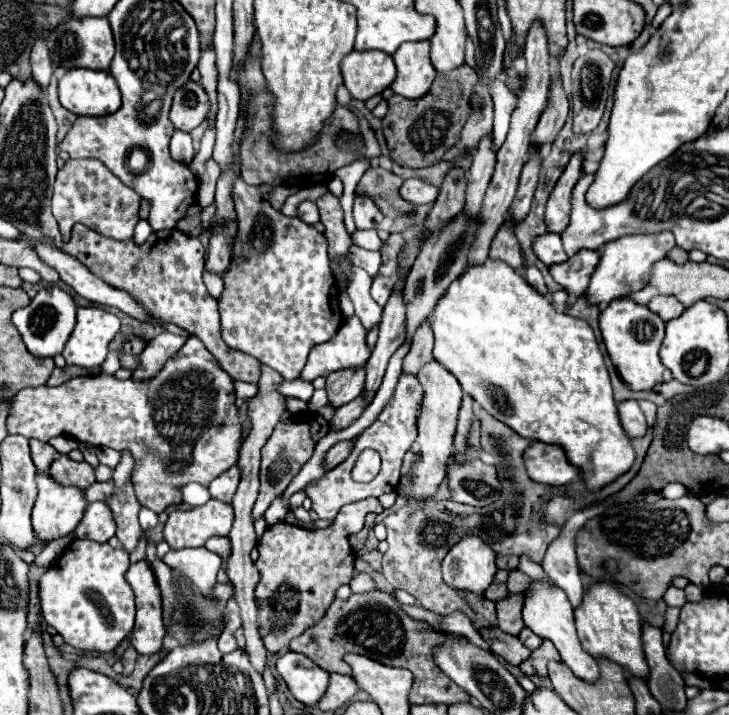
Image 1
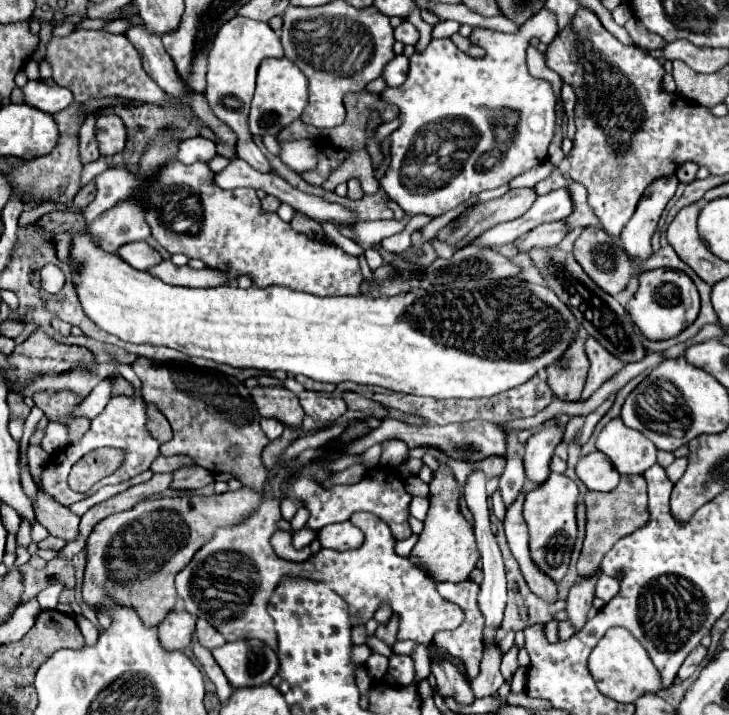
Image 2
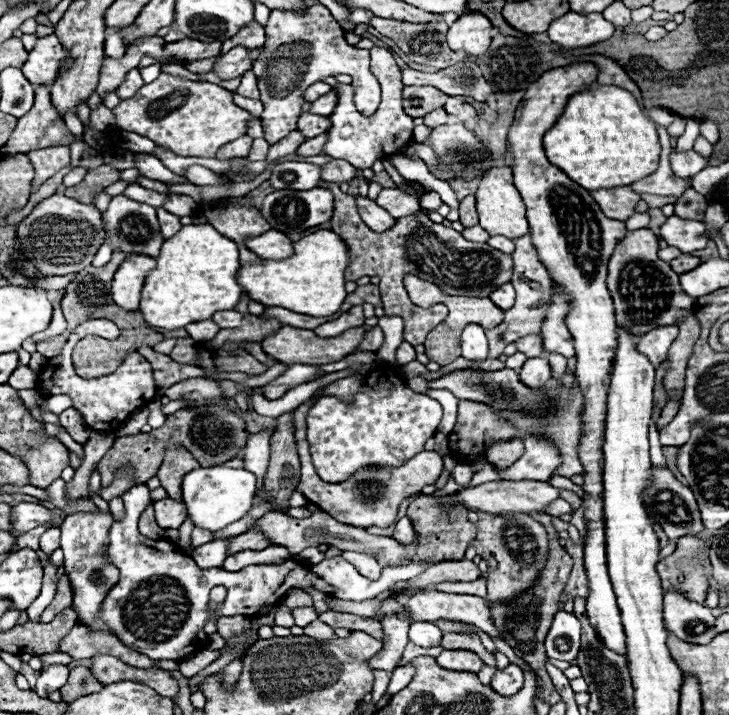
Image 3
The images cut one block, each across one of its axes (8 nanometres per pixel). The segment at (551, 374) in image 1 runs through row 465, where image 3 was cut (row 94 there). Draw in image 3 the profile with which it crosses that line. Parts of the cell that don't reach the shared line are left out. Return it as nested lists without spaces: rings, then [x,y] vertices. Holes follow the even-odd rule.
[[[598,86],[568,98],[558,122],[544,134],[548,160],[586,190],[628,186],[658,168],[660,142],[656,124],[644,116],[632,92]]]

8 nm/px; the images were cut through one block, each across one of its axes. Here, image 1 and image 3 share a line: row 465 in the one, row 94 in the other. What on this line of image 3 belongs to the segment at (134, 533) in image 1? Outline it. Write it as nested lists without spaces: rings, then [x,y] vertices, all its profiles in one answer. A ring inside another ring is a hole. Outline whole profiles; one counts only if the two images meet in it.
[[[132,68],[132,70],[128,70],[126,72],[126,76],[124,76],[124,80],[122,80],[122,84],[118,86],[118,96],[124,100],[124,98],[128,98],[128,96],[132,96],[132,94],[136,94],[138,92],[138,88],[142,86],[144,82],[142,82],[142,78],[140,78],[140,72],[138,72],[138,68]]]

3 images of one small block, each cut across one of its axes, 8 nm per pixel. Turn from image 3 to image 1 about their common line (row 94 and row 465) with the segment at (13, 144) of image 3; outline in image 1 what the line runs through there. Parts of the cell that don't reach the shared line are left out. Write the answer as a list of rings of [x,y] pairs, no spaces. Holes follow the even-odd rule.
[[[30,440],[30,450],[32,450],[32,460],[38,472],[46,472],[56,458],[56,450],[50,444],[40,440]]]

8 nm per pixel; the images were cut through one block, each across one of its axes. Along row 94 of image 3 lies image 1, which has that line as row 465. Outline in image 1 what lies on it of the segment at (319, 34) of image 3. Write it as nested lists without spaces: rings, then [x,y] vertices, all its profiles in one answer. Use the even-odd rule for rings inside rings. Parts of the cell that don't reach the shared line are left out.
[[[296,420],[296,422],[290,422],[290,424],[282,424],[278,422],[270,440],[266,442],[266,446],[262,448],[262,466],[260,466],[260,494],[258,494],[258,500],[254,504],[254,510],[252,510],[252,516],[258,518],[266,512],[266,508],[270,506],[270,502],[280,496],[288,484],[292,482],[292,478],[300,472],[300,468],[310,460],[314,452],[314,444],[312,444],[312,438],[310,438],[310,426],[308,426],[308,420]],[[364,450],[356,460],[352,476],[356,482],[370,482],[376,478],[378,472],[380,472],[380,454],[376,450]]]

